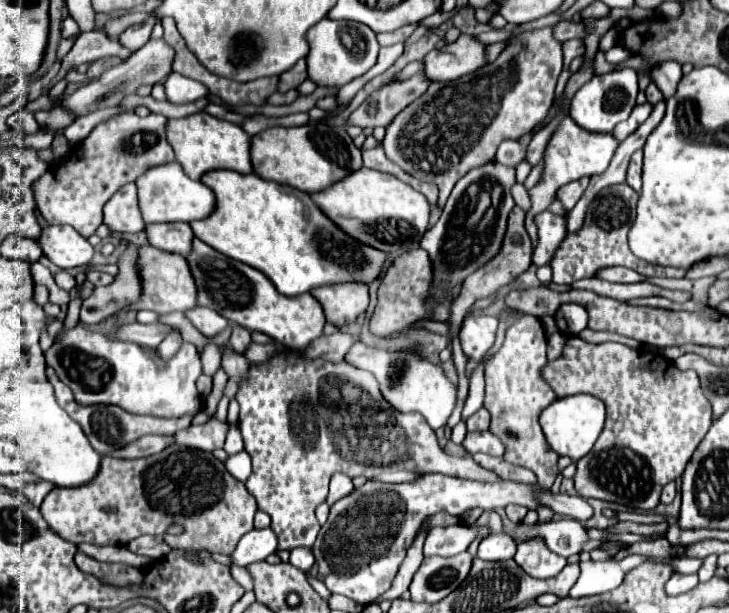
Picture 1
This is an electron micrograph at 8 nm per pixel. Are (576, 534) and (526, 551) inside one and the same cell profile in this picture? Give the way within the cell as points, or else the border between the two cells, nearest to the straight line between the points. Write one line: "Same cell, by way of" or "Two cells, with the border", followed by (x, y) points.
Two cells, with the border (518, 543), (538, 538), (544, 539), (544, 543), (547, 543), (547, 546), (553, 552), (556, 552), (556, 555), (568, 557)

